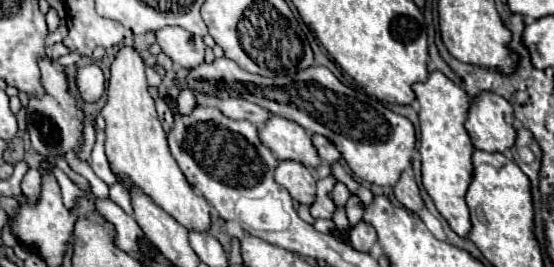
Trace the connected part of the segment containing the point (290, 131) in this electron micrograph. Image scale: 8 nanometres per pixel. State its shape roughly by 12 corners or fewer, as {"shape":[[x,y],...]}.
{"shape":[[270,114],[258,136],[276,158],[320,166],[312,136]]}

